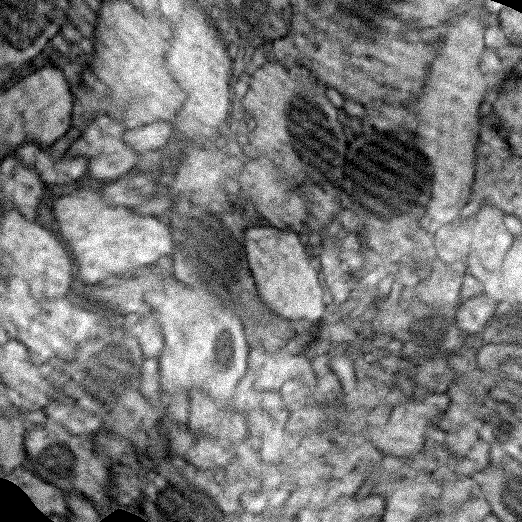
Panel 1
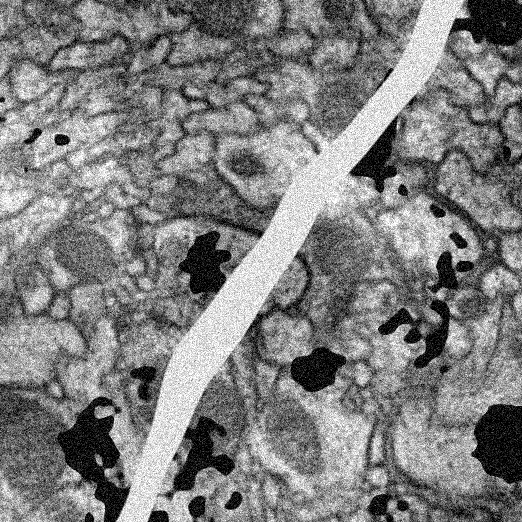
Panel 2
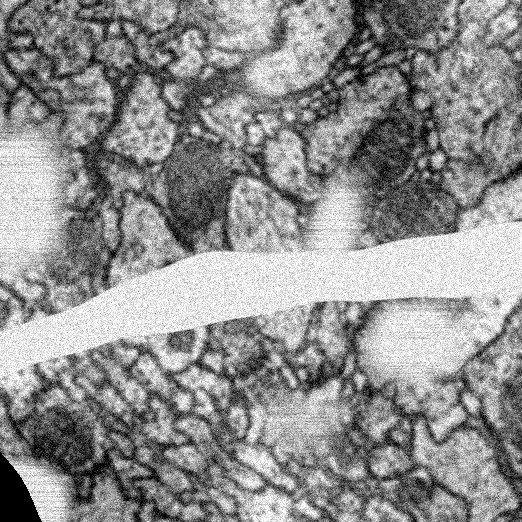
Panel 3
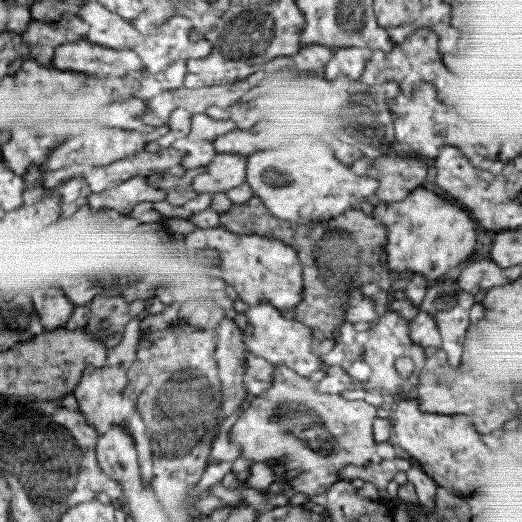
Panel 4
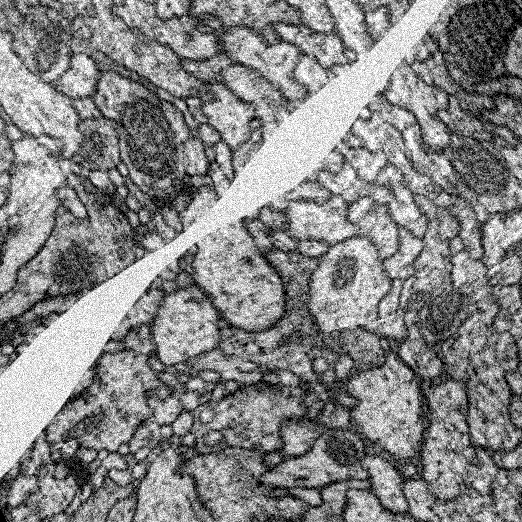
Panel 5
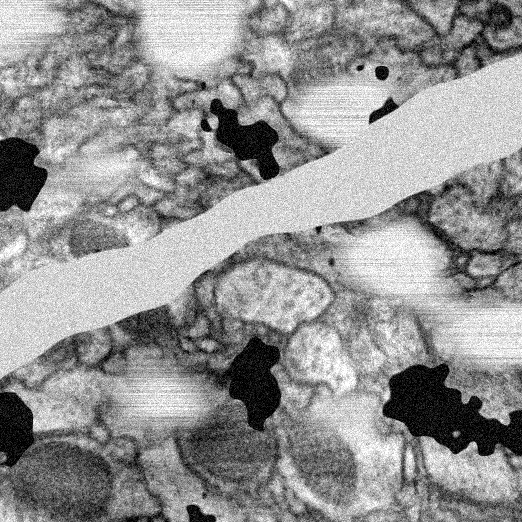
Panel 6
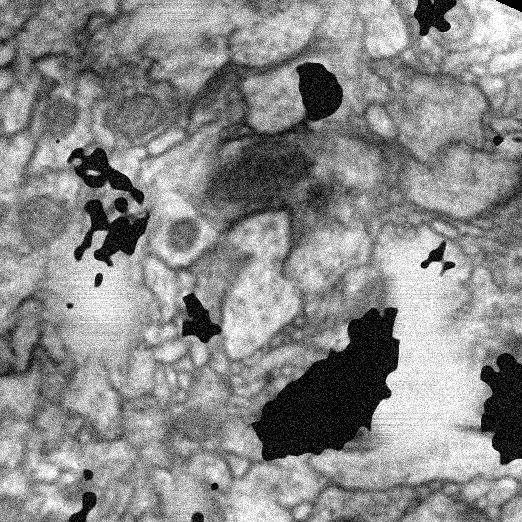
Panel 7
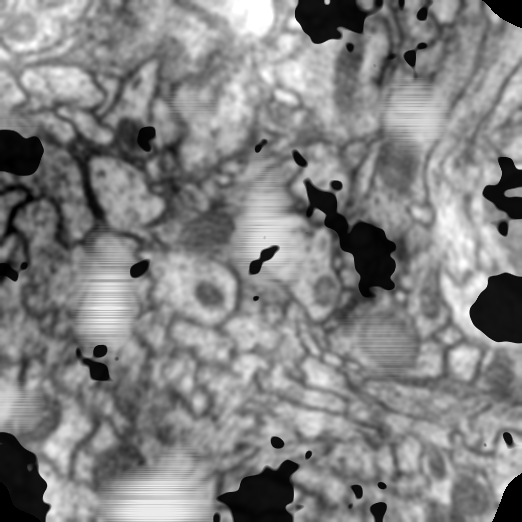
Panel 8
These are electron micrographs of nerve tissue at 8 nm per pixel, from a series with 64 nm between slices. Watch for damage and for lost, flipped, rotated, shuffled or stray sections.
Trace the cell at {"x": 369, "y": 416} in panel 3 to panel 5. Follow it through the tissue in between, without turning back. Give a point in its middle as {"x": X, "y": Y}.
{"x": 100, "y": 146}

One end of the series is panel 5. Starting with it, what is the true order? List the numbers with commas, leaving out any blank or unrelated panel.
5, 8, 4, 2, 6, 7, 1, 3

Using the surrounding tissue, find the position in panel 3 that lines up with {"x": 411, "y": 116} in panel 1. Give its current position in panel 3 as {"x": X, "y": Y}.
{"x": 473, "y": 190}

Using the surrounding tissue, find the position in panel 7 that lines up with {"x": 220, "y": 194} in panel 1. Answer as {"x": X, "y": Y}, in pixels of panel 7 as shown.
{"x": 330, "y": 176}

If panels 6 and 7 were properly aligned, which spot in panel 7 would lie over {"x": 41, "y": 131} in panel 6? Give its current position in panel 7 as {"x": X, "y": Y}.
{"x": 80, "y": 413}

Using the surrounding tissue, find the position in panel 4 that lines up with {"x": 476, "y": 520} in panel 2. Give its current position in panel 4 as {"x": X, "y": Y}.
{"x": 475, "y": 502}

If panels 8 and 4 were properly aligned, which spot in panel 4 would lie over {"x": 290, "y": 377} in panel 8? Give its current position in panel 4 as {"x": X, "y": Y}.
{"x": 160, "y": 174}

